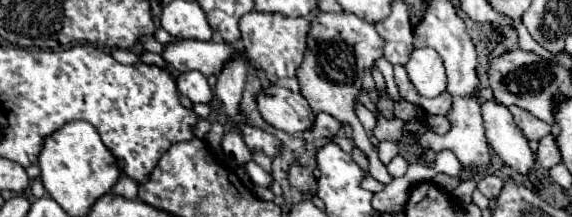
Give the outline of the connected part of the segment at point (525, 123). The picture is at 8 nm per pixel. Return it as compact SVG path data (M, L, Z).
M515 105L509 106L509 110L511 110L511 114L513 114L513 118L515 118L517 126L519 126L519 130L523 132L523 136L525 136L527 140L541 140L543 136L551 134L551 130L553 130L551 124L535 118L535 116L529 114L527 110L523 110L523 108Z

